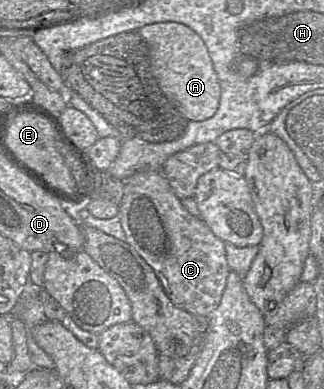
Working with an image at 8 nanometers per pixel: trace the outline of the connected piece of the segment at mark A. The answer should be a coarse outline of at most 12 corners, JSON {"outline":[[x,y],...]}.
{"outline":[[177,22],[137,30],[152,72],[188,121],[217,112],[208,50]]}

